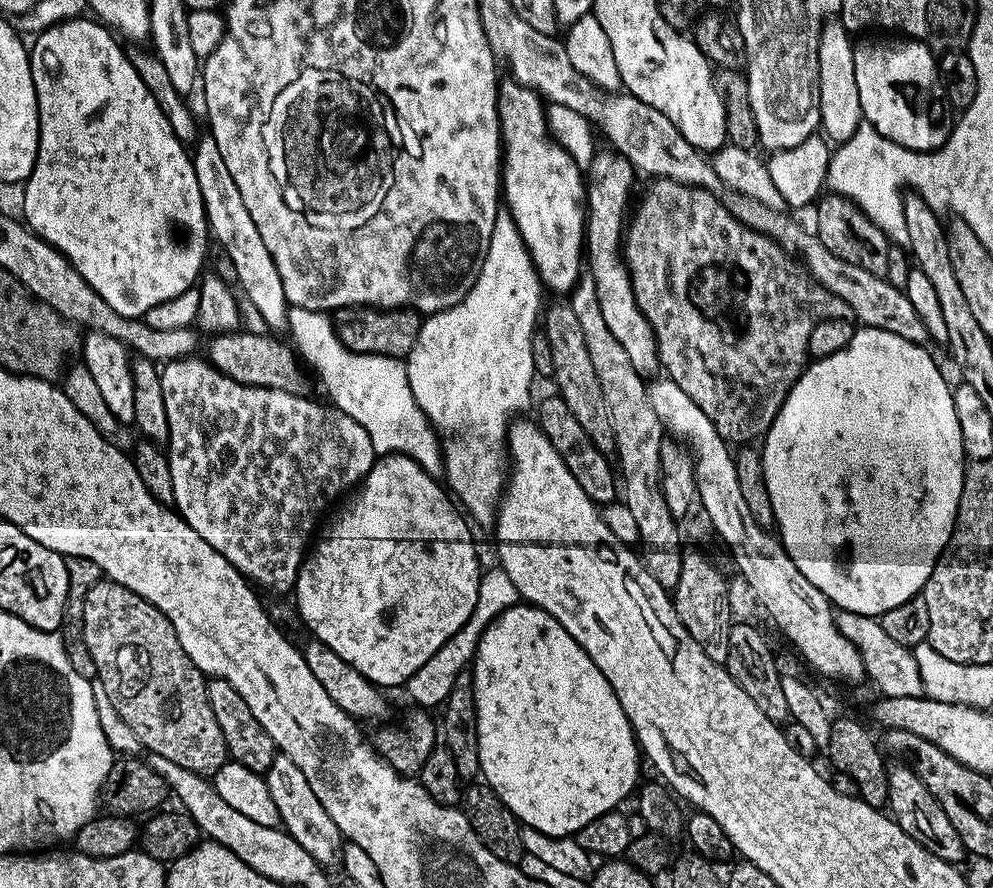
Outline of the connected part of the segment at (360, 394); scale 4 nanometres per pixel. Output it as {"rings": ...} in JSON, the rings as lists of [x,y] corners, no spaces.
{"rings":[[[309,308],[288,309],[287,331],[292,331],[292,338],[296,342],[294,348],[305,361],[312,363],[311,371],[320,375],[324,388],[328,391],[331,403],[340,412],[350,414],[366,434],[370,434],[370,442],[374,446],[377,457],[409,456],[414,458],[430,475],[439,477],[444,470],[444,457],[442,455],[442,444],[438,439],[438,433],[432,427],[426,413],[420,409],[414,394],[410,390],[408,381],[408,365],[404,360],[395,360],[389,356],[378,354],[362,354],[352,352],[340,341],[336,333],[336,325],[333,317],[328,312],[312,312]]]}

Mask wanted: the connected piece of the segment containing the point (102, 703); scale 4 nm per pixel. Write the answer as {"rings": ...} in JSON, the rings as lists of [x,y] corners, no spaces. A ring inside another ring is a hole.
{"rings":[[[101,578],[89,590],[84,599],[84,641],[86,642],[86,650],[90,650],[90,658],[94,658],[94,666],[96,667],[96,675],[98,677],[98,682],[93,683],[92,686],[94,702],[98,710],[98,722],[106,734],[108,745],[112,747],[113,753],[136,754],[139,753],[136,751],[139,750],[141,744],[144,750],[154,754],[162,754],[163,757],[170,758],[171,761],[185,767],[186,770],[194,771],[198,775],[207,778],[212,778],[217,770],[230,760],[224,735],[218,726],[218,718],[214,718],[214,710],[210,710],[206,677],[204,673],[196,669],[194,662],[190,662],[186,650],[182,650],[182,642],[178,642],[178,634],[174,634],[174,626],[168,621],[166,614],[159,612],[153,604],[146,602],[138,594],[131,592],[126,586],[122,586],[118,582],[107,578]]]}

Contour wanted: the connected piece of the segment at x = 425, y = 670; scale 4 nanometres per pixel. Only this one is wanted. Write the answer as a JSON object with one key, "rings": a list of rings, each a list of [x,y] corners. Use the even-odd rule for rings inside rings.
{"rings":[[[493,566],[492,569],[485,569],[480,575],[478,588],[478,602],[475,604],[474,612],[454,635],[443,644],[442,647],[431,655],[415,671],[408,681],[405,681],[404,688],[408,690],[409,696],[422,708],[439,707],[445,703],[449,692],[459,675],[465,671],[466,664],[470,658],[475,657],[476,644],[480,640],[483,632],[487,631],[489,624],[492,623],[501,613],[509,608],[510,605],[519,601],[517,587],[511,582],[509,575],[504,568]]]}

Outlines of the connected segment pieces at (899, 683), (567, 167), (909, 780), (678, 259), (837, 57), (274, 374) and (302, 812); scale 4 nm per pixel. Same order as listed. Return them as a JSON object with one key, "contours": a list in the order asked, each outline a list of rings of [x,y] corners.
{"contours":[[[[843,610],[837,611],[835,617],[840,633],[846,638],[850,638],[850,642],[854,642],[854,646],[859,650],[867,679],[869,681],[872,679],[876,683],[881,697],[910,698],[923,693],[924,687],[922,678],[918,674],[915,651],[894,642],[894,638],[890,638],[890,634],[886,634],[886,630],[882,630],[877,617],[863,616],[857,612]]],[[[511,78],[501,79],[498,84],[498,95],[496,105],[500,107],[500,134],[502,137],[502,198],[506,208],[511,212],[517,229],[521,232],[522,242],[528,248],[529,258],[536,272],[540,276],[541,285],[545,289],[553,288],[556,292],[571,293],[576,286],[576,281],[582,275],[582,261],[586,256],[586,180],[579,166],[575,164],[574,158],[556,141],[548,129],[548,117],[546,115],[546,104],[539,92],[533,88],[522,86],[517,80]]],[[[895,766],[888,769],[888,803],[887,811],[890,813],[896,825],[899,826],[914,842],[918,842],[930,854],[942,858],[947,864],[959,865],[960,859],[966,856],[966,849],[962,838],[958,838],[958,830],[954,830],[950,818],[946,818],[946,810],[938,806],[938,798],[926,790],[926,782],[918,778],[913,768],[907,766]]],[[[656,178],[651,181],[652,184],[644,193],[639,196],[634,204],[634,211],[631,213],[630,219],[626,224],[626,231],[624,233],[624,239],[622,241],[622,255],[625,264],[628,266],[628,276],[632,280],[632,289],[634,290],[634,298],[638,302],[638,306],[642,310],[642,314],[650,322],[650,326],[654,330],[654,338],[656,339],[656,349],[660,355],[660,366],[661,369],[666,373],[667,379],[672,380],[678,387],[687,394],[698,406],[698,410],[702,410],[702,414],[706,414],[706,418],[710,418],[710,422],[714,426],[714,430],[718,430],[718,434],[723,438],[725,442],[733,442],[732,440],[740,440],[736,442],[752,442],[757,438],[763,437],[768,431],[768,427],[774,422],[774,418],[782,410],[782,406],[786,402],[786,398],[790,394],[790,390],[796,384],[796,379],[804,373],[805,368],[810,363],[810,357],[808,354],[808,347],[810,346],[810,330],[814,330],[814,326],[818,326],[818,322],[823,320],[850,320],[855,321],[856,315],[854,310],[850,310],[850,306],[846,302],[842,302],[842,298],[838,298],[838,294],[834,294],[830,290],[826,290],[826,286],[822,286],[817,280],[808,273],[808,269],[804,267],[803,263],[797,257],[793,256],[792,253],[787,252],[779,242],[772,240],[766,234],[756,232],[753,228],[748,228],[744,223],[728,209],[727,203],[722,202],[715,195],[715,191],[706,188],[695,188],[692,184],[679,184],[676,180],[665,180],[663,178]]],[[[839,22],[825,23],[818,42],[818,86],[820,87],[820,128],[832,142],[849,140],[862,122],[858,102],[858,78],[854,78],[853,37]]],[[[221,332],[213,335],[208,344],[206,359],[222,375],[234,378],[239,384],[249,384],[255,388],[273,388],[289,392],[295,396],[307,393],[309,373],[300,369],[302,360],[291,347],[272,336],[259,336],[256,332]]],[[[277,754],[272,758],[272,765],[268,767],[266,773],[270,798],[274,798],[274,806],[278,806],[280,823],[285,832],[290,833],[294,842],[310,854],[317,864],[328,866],[332,859],[337,859],[341,851],[342,837],[338,826],[334,826],[334,818],[326,814],[322,802],[318,802],[318,797],[314,795],[314,790],[310,790],[310,782],[306,782],[306,774],[290,758],[283,754]]]]}

